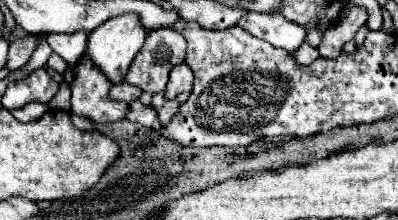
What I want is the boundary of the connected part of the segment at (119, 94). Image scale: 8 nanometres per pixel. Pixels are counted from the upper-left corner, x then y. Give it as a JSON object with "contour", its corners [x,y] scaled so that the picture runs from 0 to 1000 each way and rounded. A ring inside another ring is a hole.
{"contour":[[[302,373],[302,382],[286,382],[281,409],[276,409],[281,445],[286,455],[307,455],[307,464],[332,464],[342,445],[352,445],[357,409],[347,391],[332,391],[332,382],[317,382],[317,373]]]}

